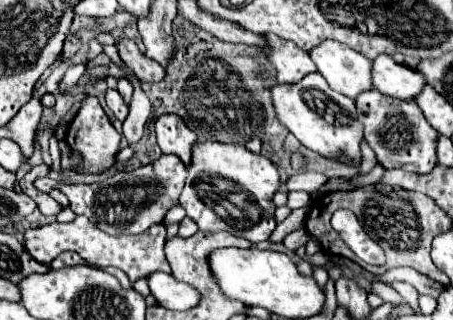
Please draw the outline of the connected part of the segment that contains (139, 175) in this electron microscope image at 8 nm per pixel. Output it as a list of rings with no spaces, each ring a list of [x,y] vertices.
[[[169,154],[161,156],[149,166],[137,168],[133,172],[117,172],[103,182],[95,184],[65,184],[51,178],[35,180],[35,188],[41,192],[51,192],[51,188],[61,190],[69,198],[69,208],[75,214],[85,214],[97,228],[107,234],[141,234],[153,224],[161,224],[167,210],[179,204],[179,194],[187,178],[187,168],[183,162]]]

